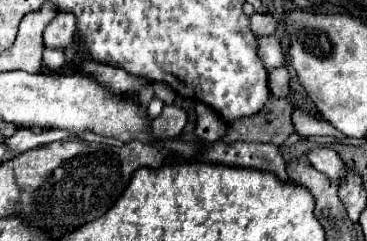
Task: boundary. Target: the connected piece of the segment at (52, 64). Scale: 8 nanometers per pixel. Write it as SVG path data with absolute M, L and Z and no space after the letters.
M44 50L44 66L50 72L58 72L64 66L64 54L62 54L62 50Z

